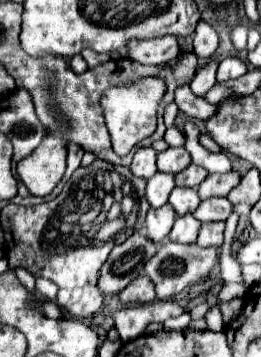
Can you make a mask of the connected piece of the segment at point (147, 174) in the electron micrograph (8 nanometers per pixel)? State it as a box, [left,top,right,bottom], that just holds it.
[131,146,157,180]

